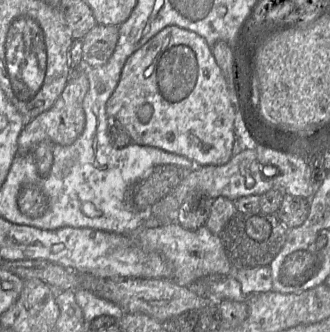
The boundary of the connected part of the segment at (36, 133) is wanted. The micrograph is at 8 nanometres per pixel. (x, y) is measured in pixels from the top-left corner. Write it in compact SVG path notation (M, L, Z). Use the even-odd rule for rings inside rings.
M84 66L82 68L72 68L72 75L54 105L47 111L25 122L17 142L18 153L33 154L33 150L42 141L49 141L59 145L72 144L85 127L83 99L88 89L89 80Z

